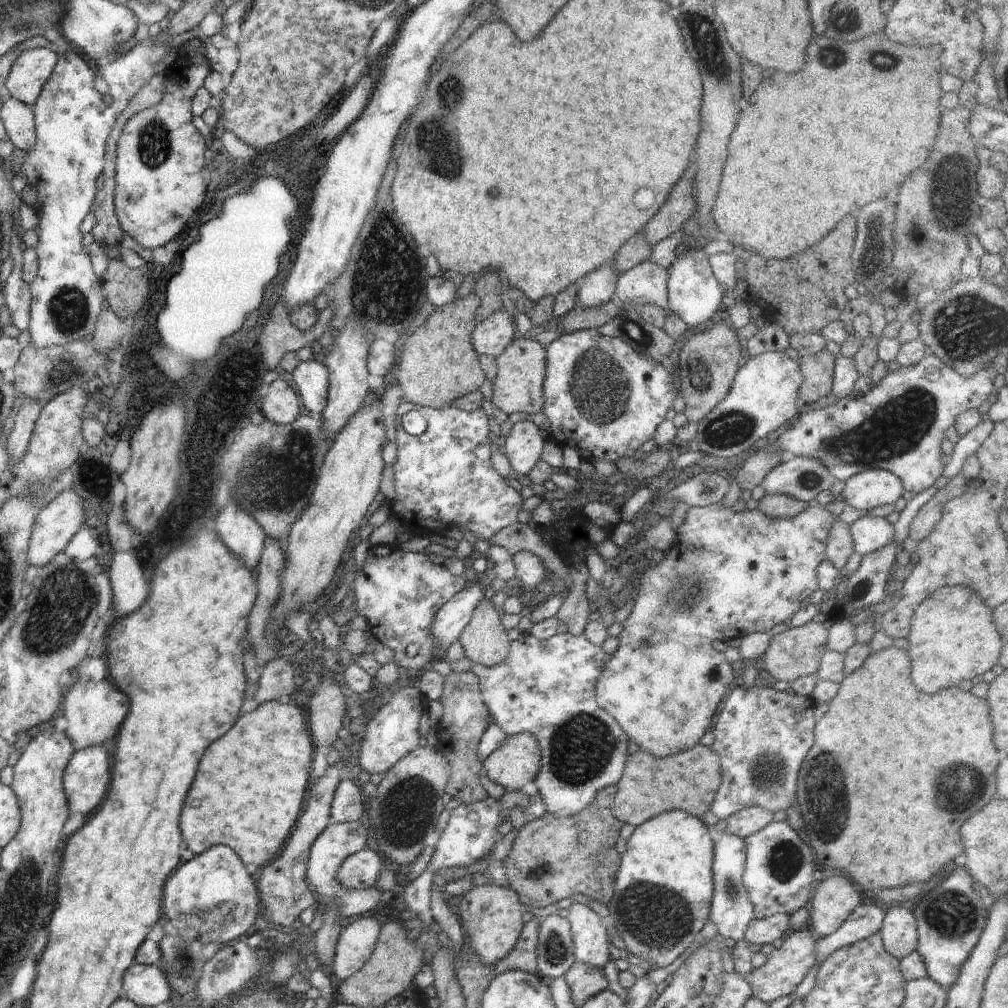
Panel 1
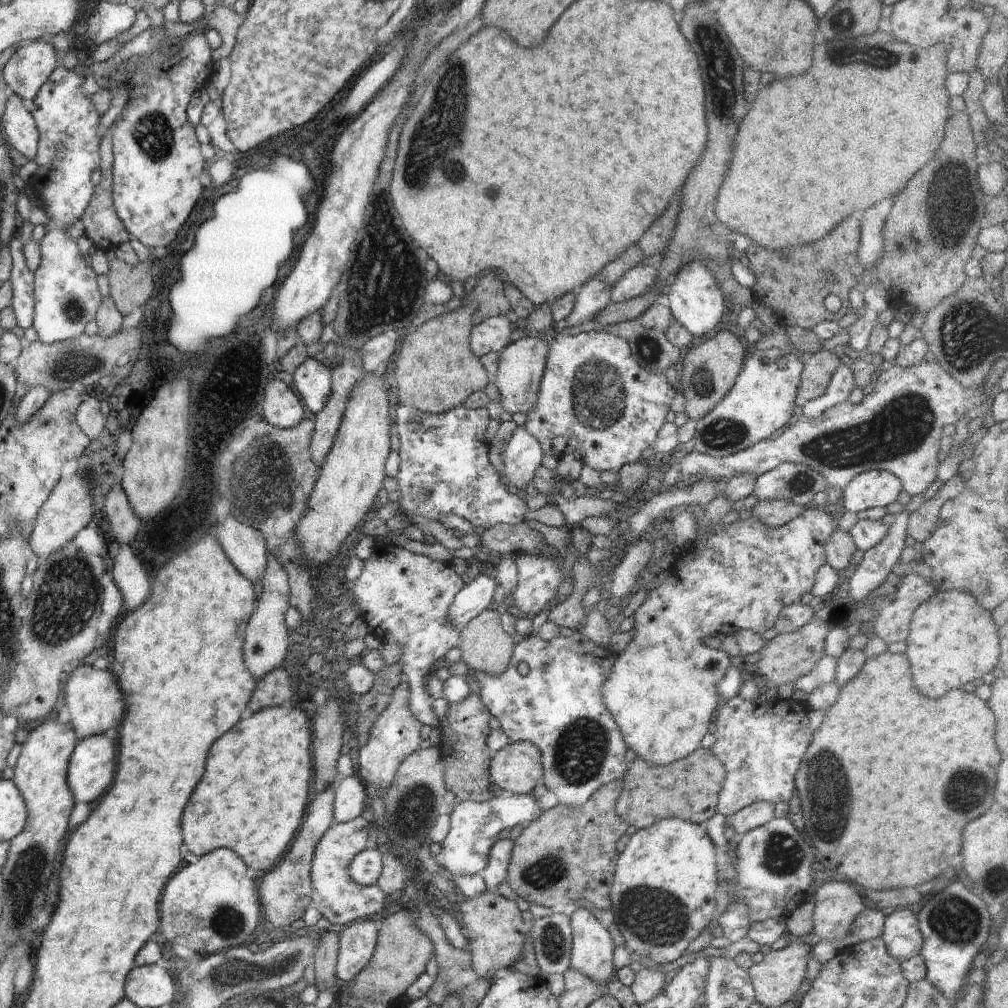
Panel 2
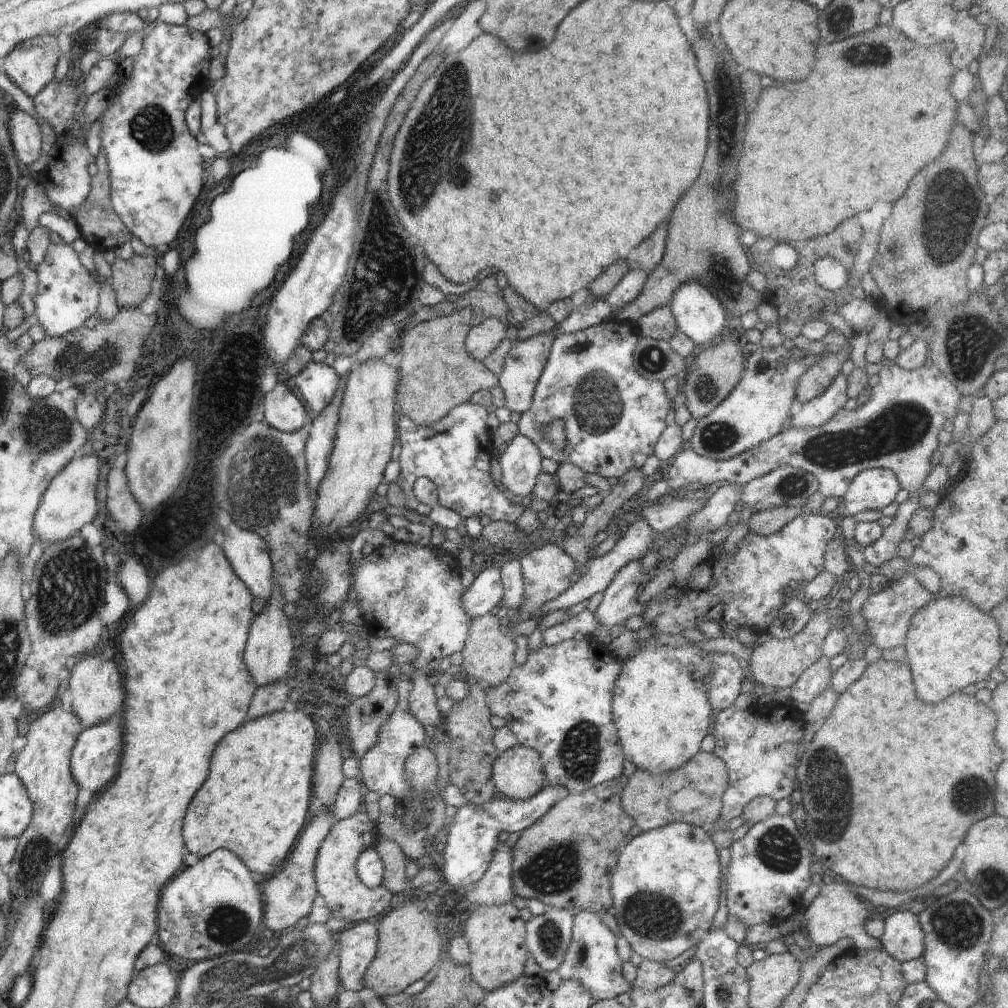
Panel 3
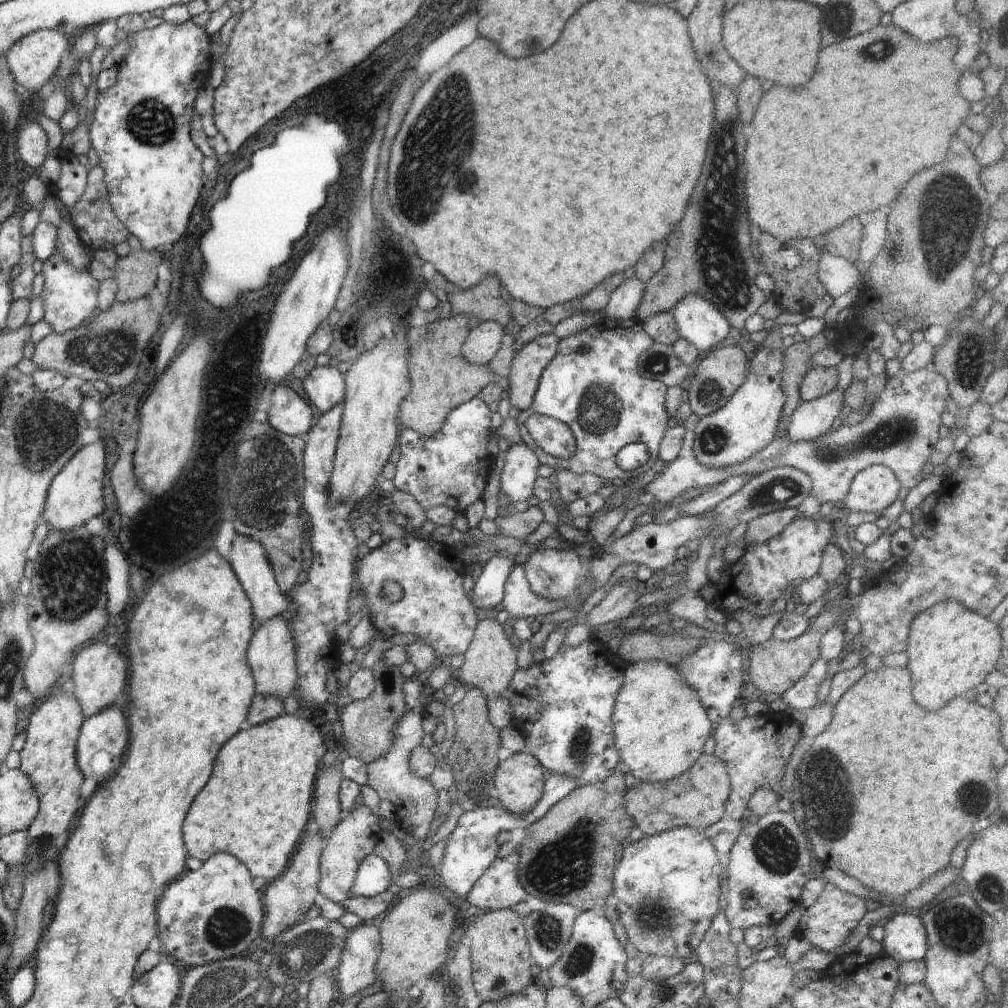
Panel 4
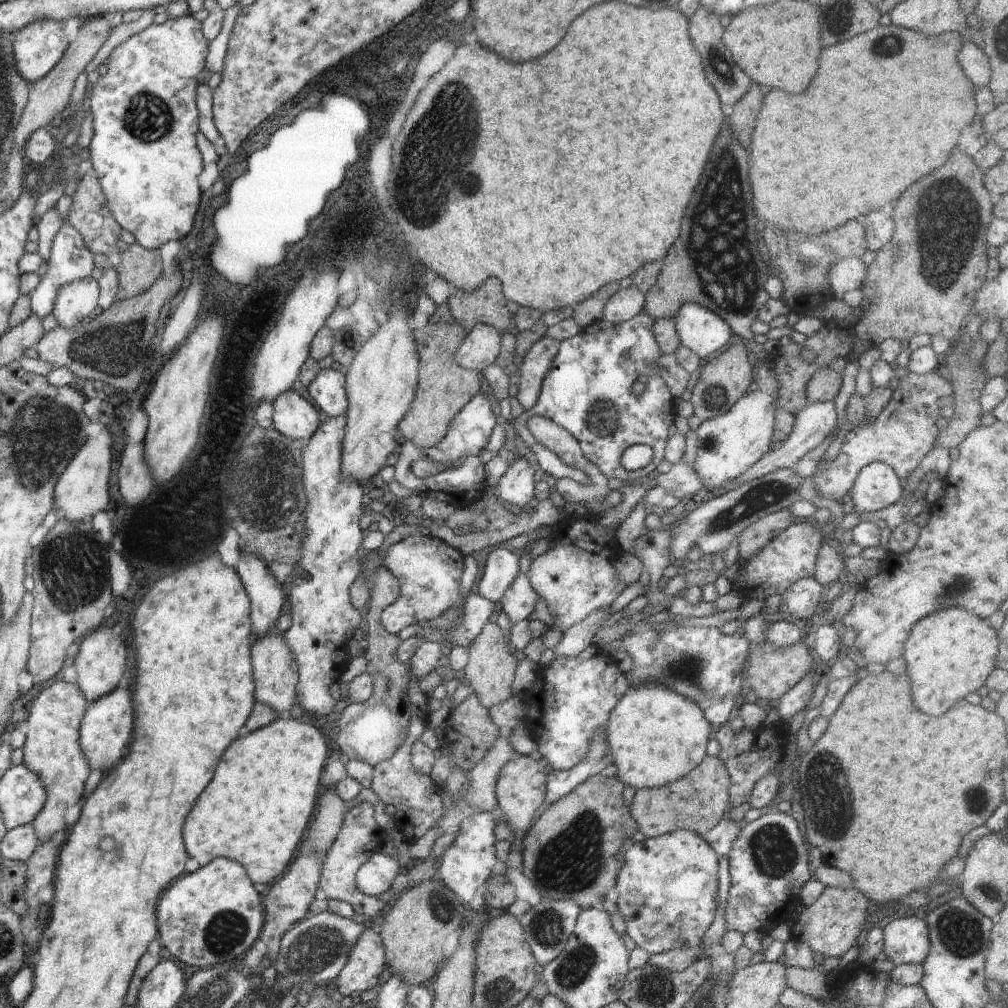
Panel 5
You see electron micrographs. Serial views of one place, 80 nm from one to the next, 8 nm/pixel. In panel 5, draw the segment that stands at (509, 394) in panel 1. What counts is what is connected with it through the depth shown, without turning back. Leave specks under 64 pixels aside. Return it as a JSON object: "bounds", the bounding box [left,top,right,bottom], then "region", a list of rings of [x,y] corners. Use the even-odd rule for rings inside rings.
{"bounds":[515,336,559,410],"region":[[[548,336],[540,337],[524,354],[520,366],[517,367],[518,372],[515,372],[515,382],[518,383],[518,393],[516,396],[517,402],[523,406],[523,410],[530,410],[538,400],[544,375],[548,372],[554,357],[557,355],[559,342]]]}

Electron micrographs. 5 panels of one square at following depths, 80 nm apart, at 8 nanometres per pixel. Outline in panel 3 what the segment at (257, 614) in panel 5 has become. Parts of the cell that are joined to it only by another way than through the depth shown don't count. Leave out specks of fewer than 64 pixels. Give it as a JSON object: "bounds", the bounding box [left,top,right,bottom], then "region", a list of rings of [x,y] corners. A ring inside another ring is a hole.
{"bounds":[223,521,273,605],"region":[[[229,521],[223,535],[223,553],[252,596],[264,600],[265,605],[271,593],[273,575],[267,544],[259,534],[241,529],[234,521]]]}

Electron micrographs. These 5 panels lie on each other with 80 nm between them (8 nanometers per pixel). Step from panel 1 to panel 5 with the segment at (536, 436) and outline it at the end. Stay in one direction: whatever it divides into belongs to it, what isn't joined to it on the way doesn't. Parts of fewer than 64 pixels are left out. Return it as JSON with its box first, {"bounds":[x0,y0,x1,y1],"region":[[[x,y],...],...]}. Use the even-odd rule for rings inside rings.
{"bounds":[498,456,534,506],"region":[[[518,456],[510,462],[504,476],[498,481],[498,494],[516,506],[526,506],[534,498],[534,466],[524,457]]]}

